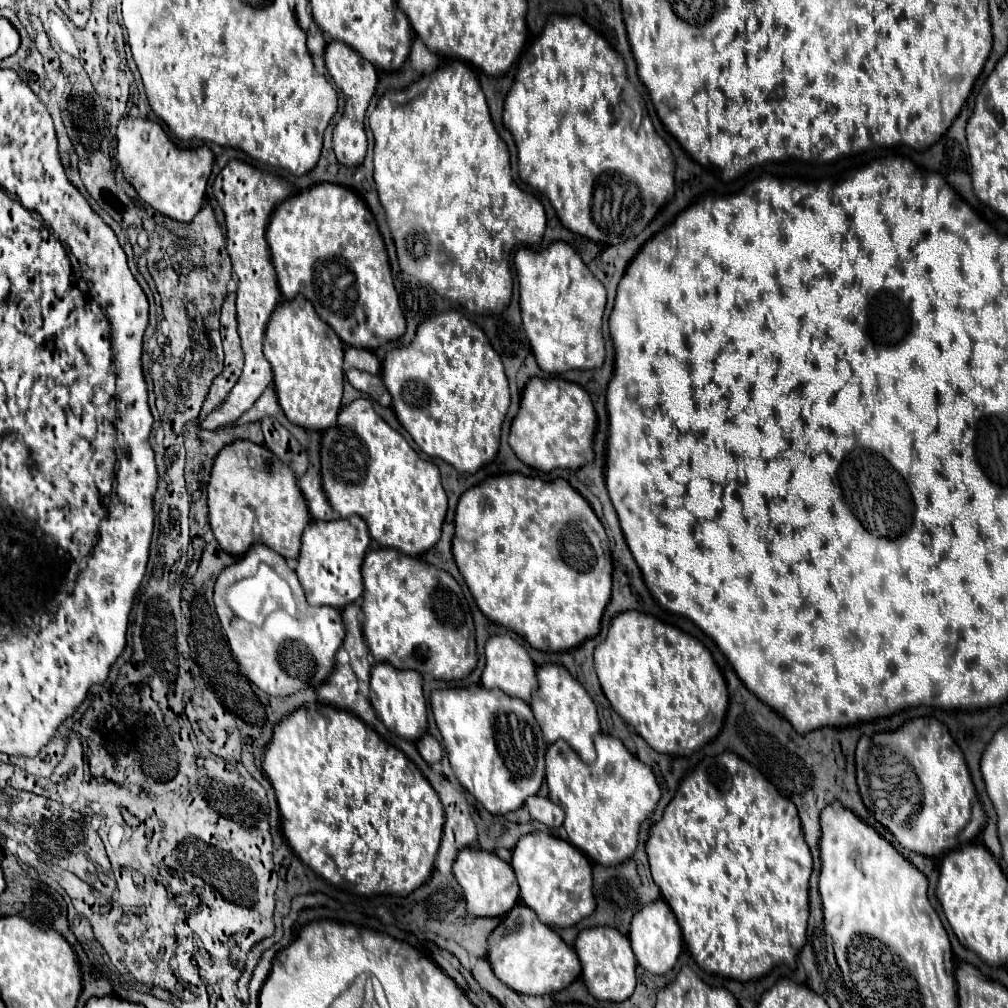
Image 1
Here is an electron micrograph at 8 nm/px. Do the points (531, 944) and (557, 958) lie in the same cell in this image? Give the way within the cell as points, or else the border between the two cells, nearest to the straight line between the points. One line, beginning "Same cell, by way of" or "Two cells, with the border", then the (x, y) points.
Same cell, by way of (545, 954)

